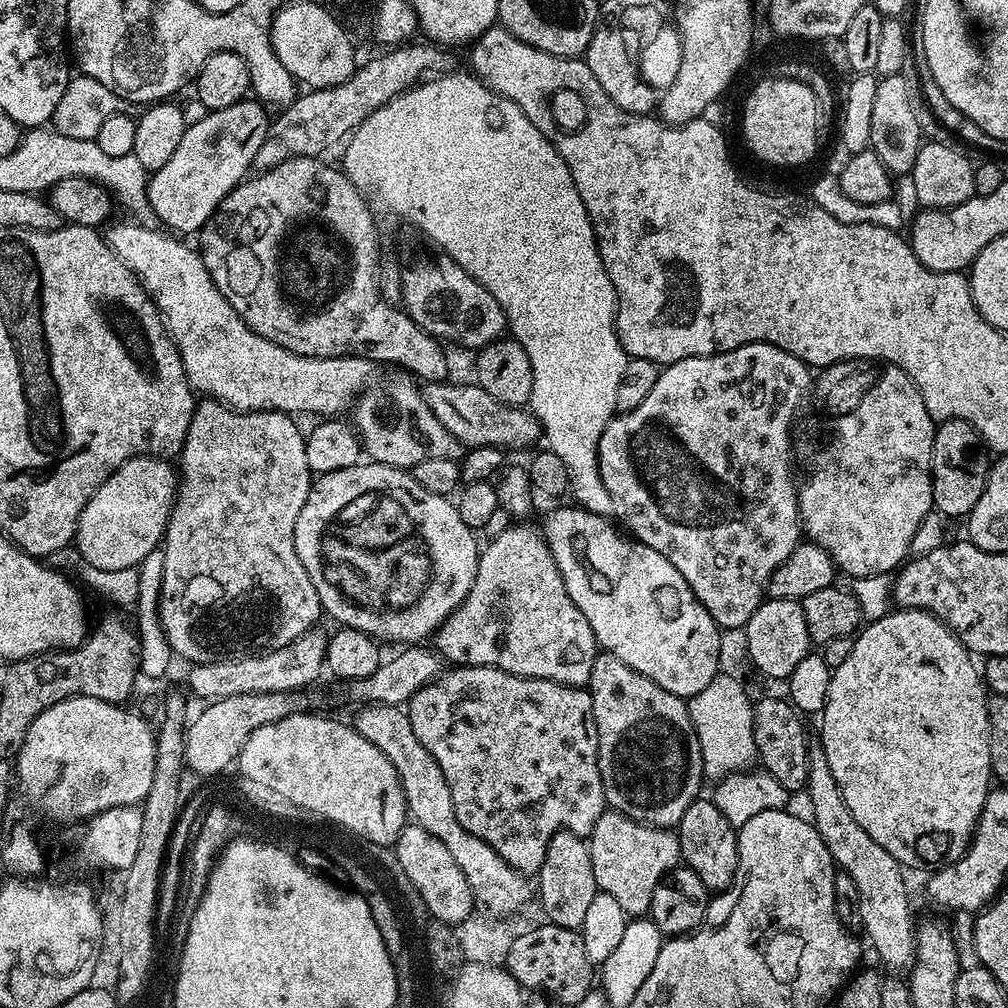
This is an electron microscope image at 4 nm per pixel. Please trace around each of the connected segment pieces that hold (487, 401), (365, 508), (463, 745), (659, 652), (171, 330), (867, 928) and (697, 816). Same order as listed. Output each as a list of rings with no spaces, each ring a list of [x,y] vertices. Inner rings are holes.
[[[432,382],[423,389],[430,410],[434,410],[434,418],[454,434],[454,438],[468,448],[478,446],[494,446],[511,450],[511,448],[531,449],[537,439],[542,436],[540,421],[527,407],[513,406],[498,402],[486,390],[482,390],[475,382],[469,384],[452,384],[453,382]]]
[[[361,462],[350,466],[349,468],[343,468],[342,470],[334,470],[333,472],[325,472],[315,477],[310,494],[306,498],[306,506],[302,506],[302,514],[298,514],[298,522],[294,526],[294,546],[296,547],[296,553],[298,558],[302,558],[302,566],[306,566],[306,574],[310,574],[310,582],[314,582],[314,590],[318,590],[318,598],[320,599],[321,609],[325,613],[328,612],[337,621],[337,625],[353,628],[354,630],[362,630],[367,636],[372,637],[377,642],[385,642],[384,640],[404,640],[405,645],[412,646],[417,642],[424,642],[424,640],[433,635],[436,629],[444,623],[444,619],[448,617],[451,612],[458,607],[461,602],[466,598],[466,594],[470,592],[470,586],[474,582],[476,577],[476,571],[478,570],[478,562],[480,561],[480,552],[478,551],[478,544],[476,548],[476,536],[477,533],[470,526],[466,526],[466,522],[462,522],[462,518],[458,514],[455,503],[447,496],[439,496],[438,494],[430,494],[430,490],[426,490],[422,486],[418,486],[418,482],[414,482],[411,471],[402,468],[391,468],[385,464],[378,464],[375,462]]]
[[[452,666],[441,671],[435,680],[430,681],[418,694],[408,699],[406,711],[410,718],[410,726],[414,726],[414,734],[418,734],[418,742],[430,750],[434,762],[442,766],[442,774],[446,774],[446,786],[450,786],[450,798],[454,798],[454,814],[458,814],[458,822],[474,838],[482,838],[498,858],[502,858],[514,870],[525,874],[539,873],[542,862],[546,858],[546,846],[550,838],[561,830],[567,830],[582,837],[589,837],[594,830],[594,822],[605,812],[604,791],[602,790],[602,774],[598,774],[598,730],[594,722],[592,694],[587,687],[572,688],[568,684],[559,684],[553,680],[539,680],[529,676],[511,676],[500,668],[474,668],[471,666]]]
[[[564,506],[553,507],[549,511],[553,512],[542,523],[544,540],[562,574],[566,594],[570,594],[574,606],[578,606],[586,622],[590,622],[597,645],[607,655],[638,670],[638,674],[658,682],[662,690],[670,690],[670,694],[690,698],[698,694],[698,690],[706,690],[706,686],[710,686],[712,679],[720,672],[719,640],[722,630],[712,621],[706,606],[696,600],[686,578],[682,578],[682,574],[674,570],[670,558],[662,558],[658,550],[631,535],[619,536],[616,533],[617,525],[611,519],[579,506],[560,507]]]
[[[135,222],[116,223],[107,225],[108,244],[117,258],[140,279],[156,303],[157,312],[164,317],[164,327],[180,351],[188,384],[197,393],[204,392],[200,394],[219,400],[237,412],[317,412],[317,417],[332,418],[340,414],[344,407],[345,411],[373,379],[373,361],[367,360],[365,356],[306,358],[302,354],[290,354],[290,350],[282,350],[282,346],[254,334],[254,330],[242,322],[234,306],[230,306],[228,299],[220,293],[218,286],[214,286],[210,274],[204,268],[204,257],[197,249],[195,252],[187,248],[180,241],[183,239],[164,230],[146,229]]]
[[[819,746],[809,747],[808,750],[807,796],[812,803],[810,819],[822,842],[826,842],[832,861],[839,871],[854,878],[860,903],[860,928],[868,935],[877,958],[892,974],[911,969],[916,955],[916,928],[912,924],[912,904],[908,901],[905,869],[893,856],[886,854],[886,850],[882,850],[882,846],[878,846],[878,842],[874,842],[874,838],[858,826],[858,822],[854,822],[854,814],[850,814],[842,798],[842,790],[838,790],[838,782],[834,782],[834,774],[830,774],[830,762],[826,762],[824,749]]]
[[[698,798],[688,807],[686,814],[682,814],[678,825],[680,838],[680,859],[710,890],[728,888],[732,879],[737,879],[740,859],[736,845],[737,829],[718,810],[711,799]]]

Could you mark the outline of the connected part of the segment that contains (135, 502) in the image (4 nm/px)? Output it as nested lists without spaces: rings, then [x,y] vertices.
[[[135,456],[130,458],[86,502],[82,514],[78,518],[74,548],[77,548],[79,559],[90,566],[98,566],[98,570],[126,570],[143,565],[143,560],[152,551],[161,547],[164,531],[168,529],[168,519],[172,514],[172,506],[176,502],[178,472],[168,465],[167,459],[158,456]]]

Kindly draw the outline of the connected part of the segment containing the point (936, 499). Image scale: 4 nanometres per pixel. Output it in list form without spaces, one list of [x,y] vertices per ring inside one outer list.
[[[941,420],[936,424],[932,447],[932,507],[945,518],[966,518],[974,510],[986,486],[989,449],[974,426],[965,420]]]

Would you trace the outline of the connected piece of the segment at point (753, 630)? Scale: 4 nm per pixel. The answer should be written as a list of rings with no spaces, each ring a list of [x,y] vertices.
[[[765,599],[764,603],[754,610],[754,614],[743,627],[746,634],[746,646],[748,647],[748,657],[751,667],[752,664],[764,676],[769,676],[772,680],[787,681],[788,675],[806,658],[810,649],[813,647],[810,634],[806,630],[806,614],[802,614],[802,606],[798,600],[773,600]]]

